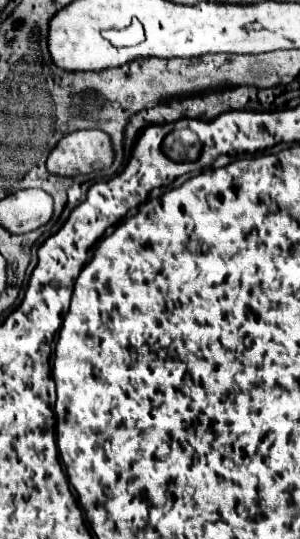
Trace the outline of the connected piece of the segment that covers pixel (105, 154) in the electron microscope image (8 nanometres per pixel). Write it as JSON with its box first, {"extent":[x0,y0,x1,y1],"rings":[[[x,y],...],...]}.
{"extent":[47,130,115,176],"rings":[[[77,130],[57,142],[47,160],[47,170],[59,176],[91,174],[93,170],[111,168],[115,152],[111,138],[103,138],[103,130]]]}

